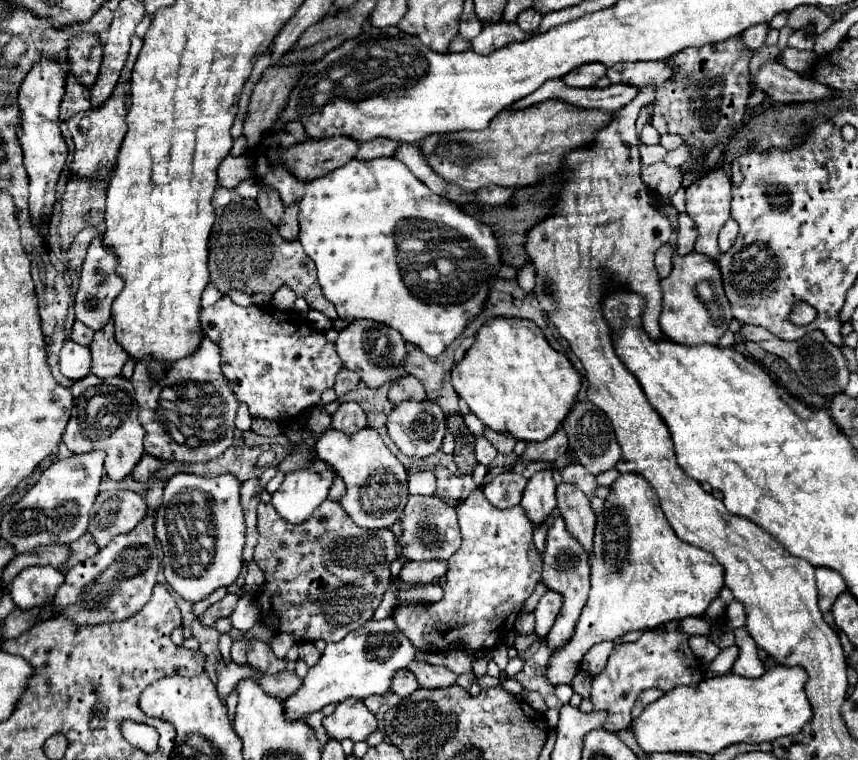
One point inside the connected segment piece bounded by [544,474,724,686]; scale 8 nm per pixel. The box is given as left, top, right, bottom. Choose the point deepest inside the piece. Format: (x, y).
(643, 575)

